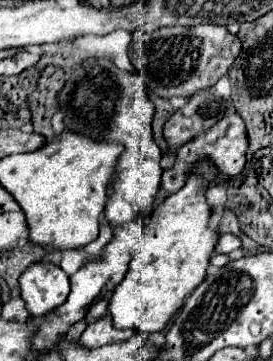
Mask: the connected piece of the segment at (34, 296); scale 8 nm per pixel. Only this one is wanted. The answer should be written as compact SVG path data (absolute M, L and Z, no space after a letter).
M37 262L21 274L19 286L29 316L39 318L65 302L69 276L51 262Z

